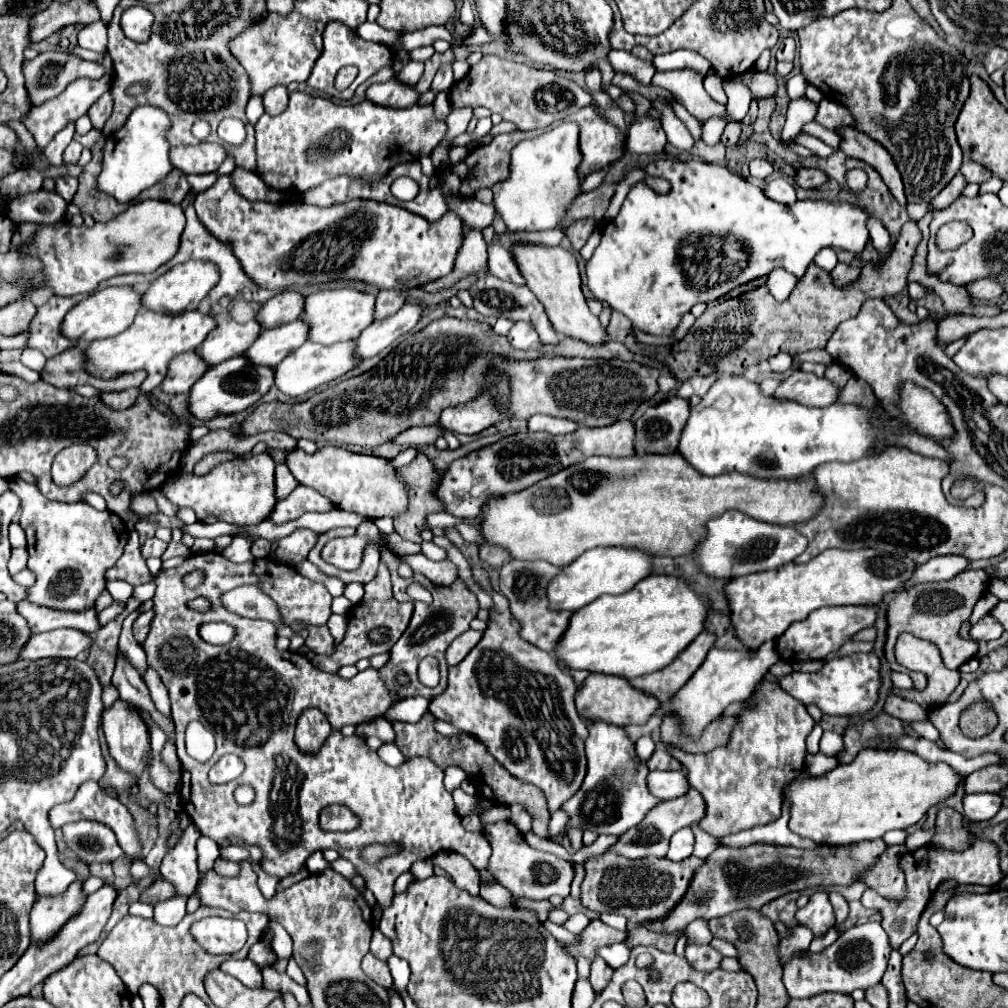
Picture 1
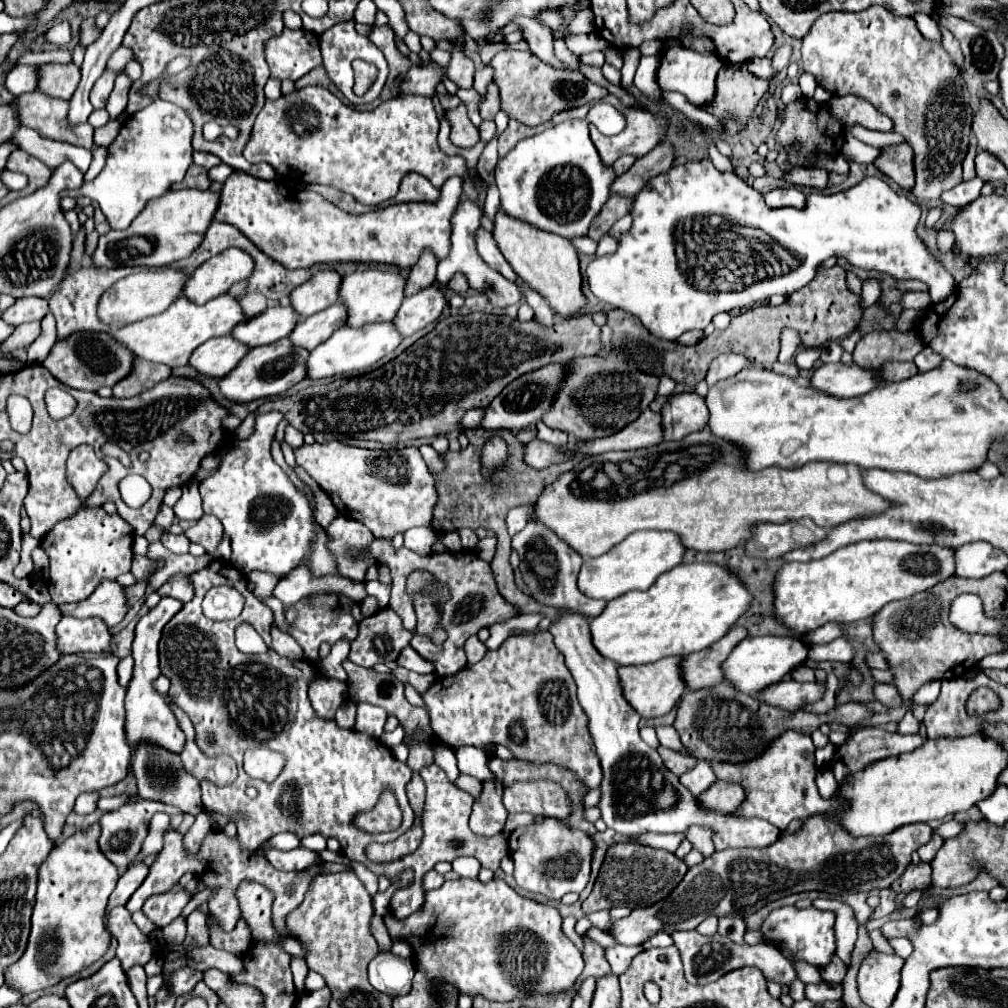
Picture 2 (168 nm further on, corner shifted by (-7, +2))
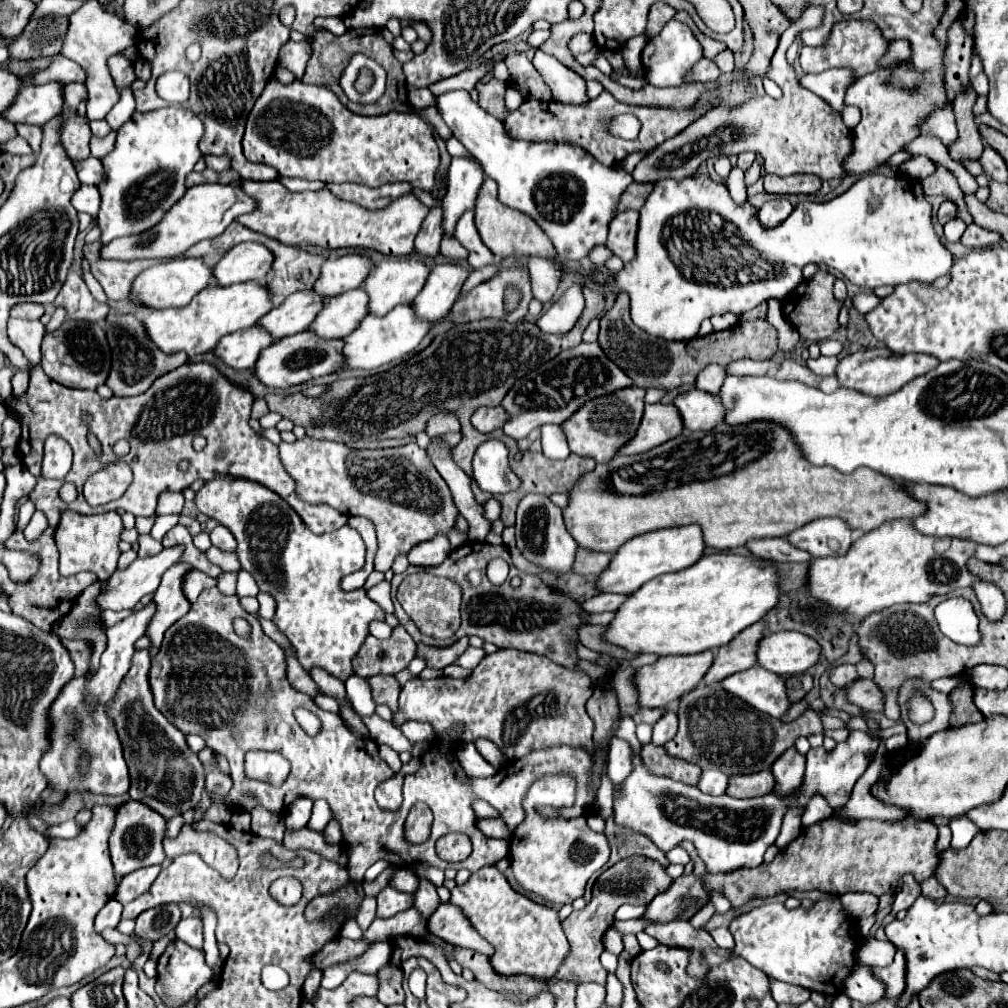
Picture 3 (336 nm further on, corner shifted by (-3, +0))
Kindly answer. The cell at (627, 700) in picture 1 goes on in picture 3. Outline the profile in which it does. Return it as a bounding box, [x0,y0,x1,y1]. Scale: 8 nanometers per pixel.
[633,651,713,709]

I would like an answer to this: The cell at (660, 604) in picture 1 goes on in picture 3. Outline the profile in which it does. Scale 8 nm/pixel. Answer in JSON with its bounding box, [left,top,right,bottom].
[603,553,779,657]

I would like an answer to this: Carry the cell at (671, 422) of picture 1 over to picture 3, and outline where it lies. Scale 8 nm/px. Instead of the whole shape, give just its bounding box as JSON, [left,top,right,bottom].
[673,389,723,431]

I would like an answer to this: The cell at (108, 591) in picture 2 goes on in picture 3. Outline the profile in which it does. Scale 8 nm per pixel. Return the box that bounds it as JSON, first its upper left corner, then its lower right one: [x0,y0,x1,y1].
[95,547,183,611]

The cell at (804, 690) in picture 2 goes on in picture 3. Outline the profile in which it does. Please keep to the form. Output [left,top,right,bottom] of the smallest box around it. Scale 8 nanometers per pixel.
[723,667,791,719]

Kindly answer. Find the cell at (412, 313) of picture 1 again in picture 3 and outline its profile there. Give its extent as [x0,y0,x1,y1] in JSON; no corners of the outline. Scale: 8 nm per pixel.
[411,263,469,323]

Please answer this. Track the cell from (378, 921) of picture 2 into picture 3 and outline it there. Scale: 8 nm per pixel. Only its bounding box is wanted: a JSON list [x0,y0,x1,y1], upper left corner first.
[355,897,375,931]

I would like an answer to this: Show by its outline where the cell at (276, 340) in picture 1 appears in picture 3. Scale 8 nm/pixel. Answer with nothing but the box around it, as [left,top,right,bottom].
[311,289,367,339]

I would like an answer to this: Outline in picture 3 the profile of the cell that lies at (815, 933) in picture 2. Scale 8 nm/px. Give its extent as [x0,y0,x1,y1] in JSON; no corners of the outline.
[729,899,855,995]

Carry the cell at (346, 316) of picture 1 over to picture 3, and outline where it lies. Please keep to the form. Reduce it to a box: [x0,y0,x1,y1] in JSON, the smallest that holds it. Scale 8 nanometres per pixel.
[361,259,429,315]

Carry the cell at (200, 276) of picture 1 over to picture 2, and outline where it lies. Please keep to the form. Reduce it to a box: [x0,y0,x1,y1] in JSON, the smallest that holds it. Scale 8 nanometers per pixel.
[183,249,253,303]

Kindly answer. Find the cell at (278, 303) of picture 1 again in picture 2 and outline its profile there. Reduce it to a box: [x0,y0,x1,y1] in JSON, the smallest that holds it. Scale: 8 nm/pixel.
[291,271,343,317]

